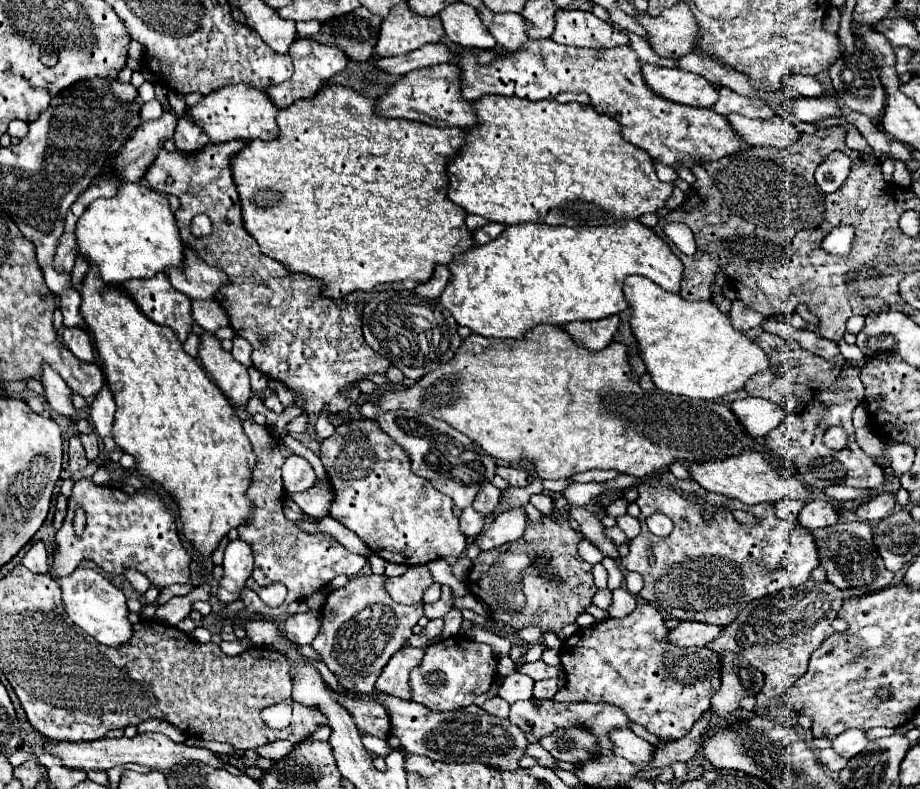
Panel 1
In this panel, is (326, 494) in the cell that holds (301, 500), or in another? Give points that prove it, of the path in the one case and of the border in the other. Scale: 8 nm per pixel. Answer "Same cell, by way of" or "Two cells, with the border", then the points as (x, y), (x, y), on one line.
Same cell, by way of (314, 505)

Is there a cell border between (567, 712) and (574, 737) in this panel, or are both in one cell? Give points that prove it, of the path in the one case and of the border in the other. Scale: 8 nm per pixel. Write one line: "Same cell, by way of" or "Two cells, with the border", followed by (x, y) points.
Two cells, with the border (539, 743), (541, 738), (552, 736), (559, 730), (583, 727), (595, 736), (600, 749)

